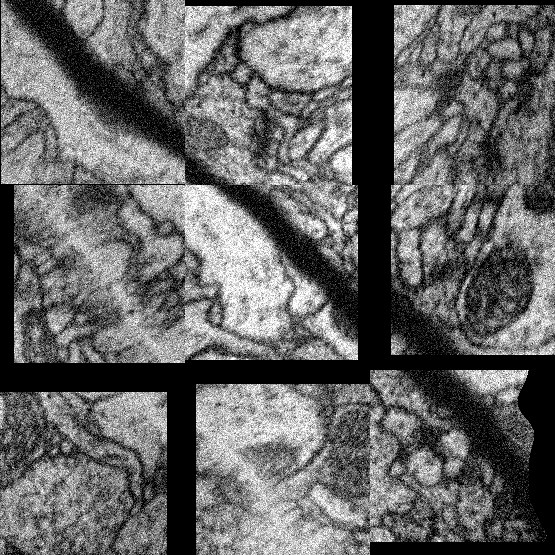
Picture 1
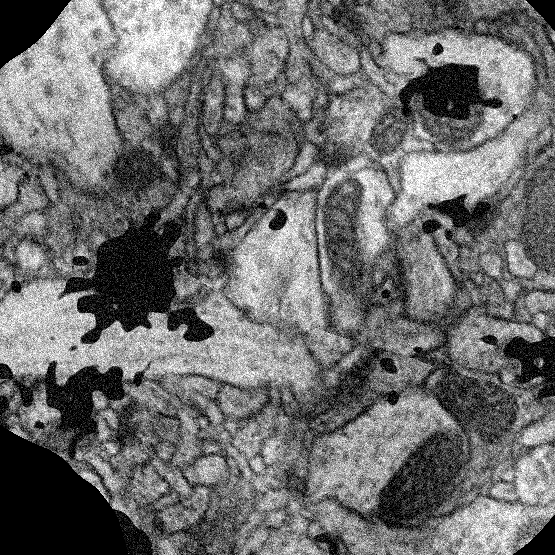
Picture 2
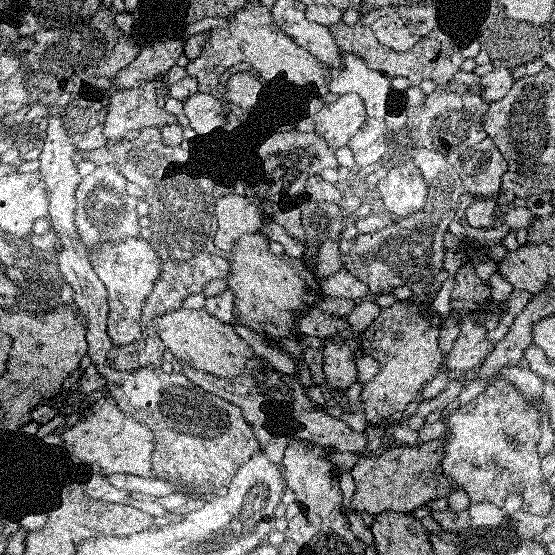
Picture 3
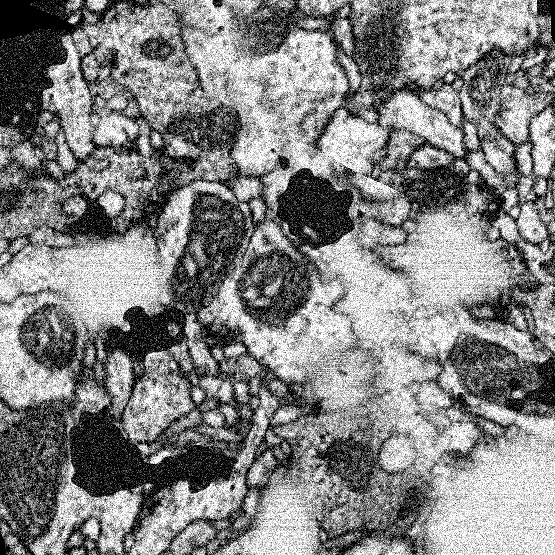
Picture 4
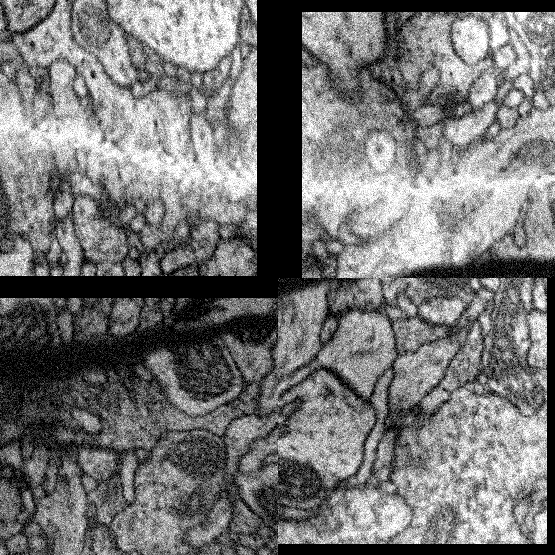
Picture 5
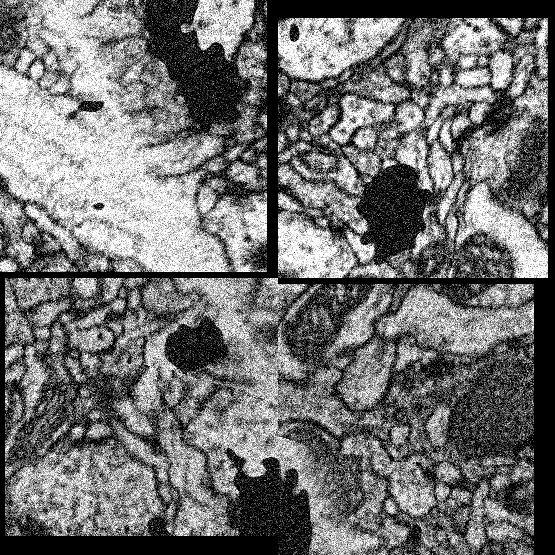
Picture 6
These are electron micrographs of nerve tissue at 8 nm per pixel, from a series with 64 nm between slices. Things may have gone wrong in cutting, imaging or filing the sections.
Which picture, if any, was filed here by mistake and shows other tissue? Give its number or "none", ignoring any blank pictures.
3

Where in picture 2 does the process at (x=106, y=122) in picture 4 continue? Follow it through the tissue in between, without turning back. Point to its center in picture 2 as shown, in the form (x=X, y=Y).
(x=547, y=301)

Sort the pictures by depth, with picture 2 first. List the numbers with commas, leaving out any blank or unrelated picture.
2, 6, 1, 5, 4

